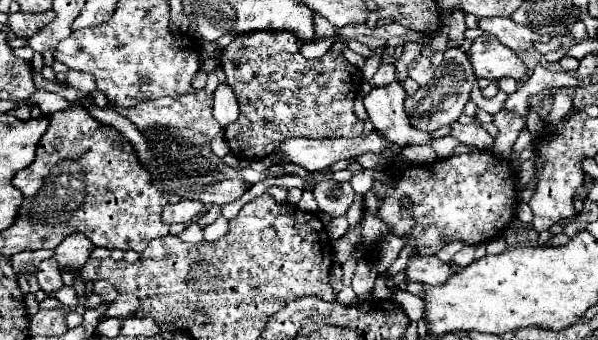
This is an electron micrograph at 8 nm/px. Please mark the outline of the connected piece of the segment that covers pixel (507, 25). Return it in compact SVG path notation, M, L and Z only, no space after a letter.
M481 18L479 28L487 34L493 34L499 38L499 42L515 52L525 52L533 48L533 42L549 42L549 36L535 34L527 26L521 26L513 22L511 18Z

